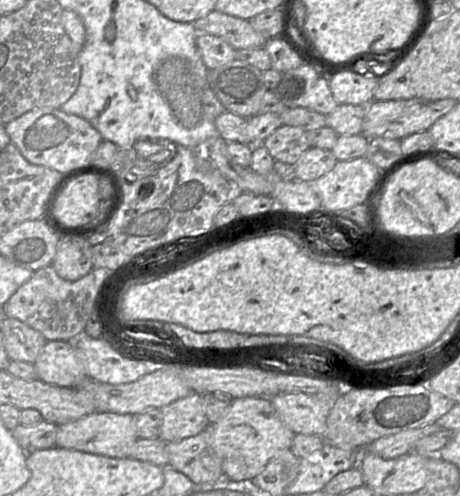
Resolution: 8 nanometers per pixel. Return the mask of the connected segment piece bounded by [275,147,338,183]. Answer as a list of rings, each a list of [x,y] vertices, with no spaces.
[[[310,147],[293,165],[282,165],[275,161],[275,170],[283,180],[313,183],[328,173],[337,161],[331,150]]]

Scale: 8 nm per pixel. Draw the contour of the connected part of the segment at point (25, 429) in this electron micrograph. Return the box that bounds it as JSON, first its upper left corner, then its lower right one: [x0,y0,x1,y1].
[12,420,59,453]

